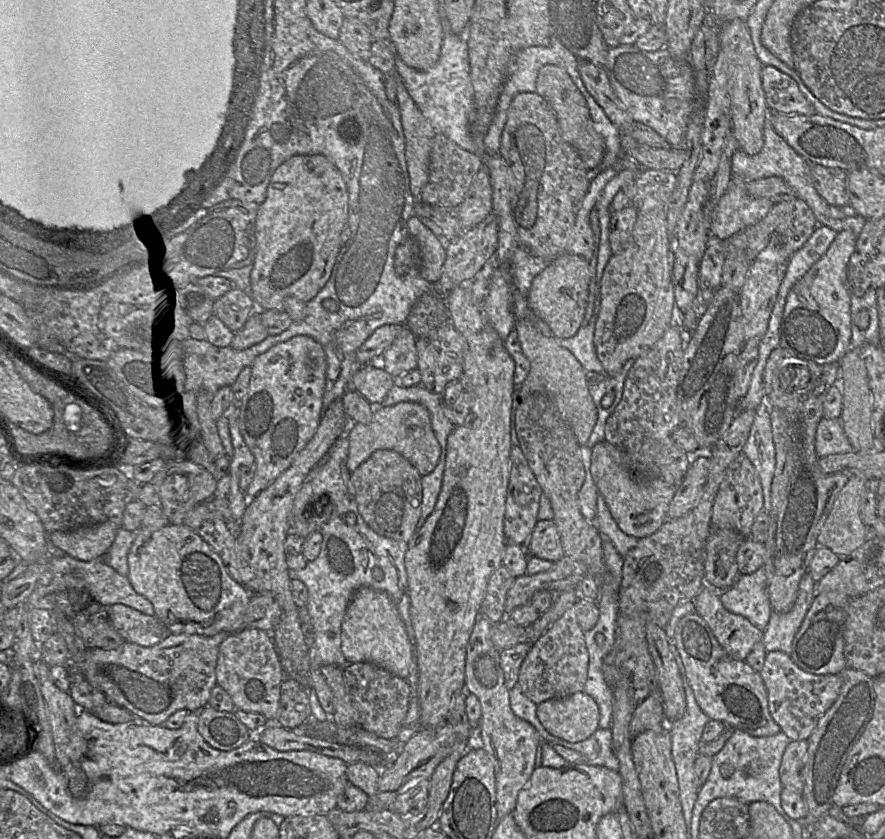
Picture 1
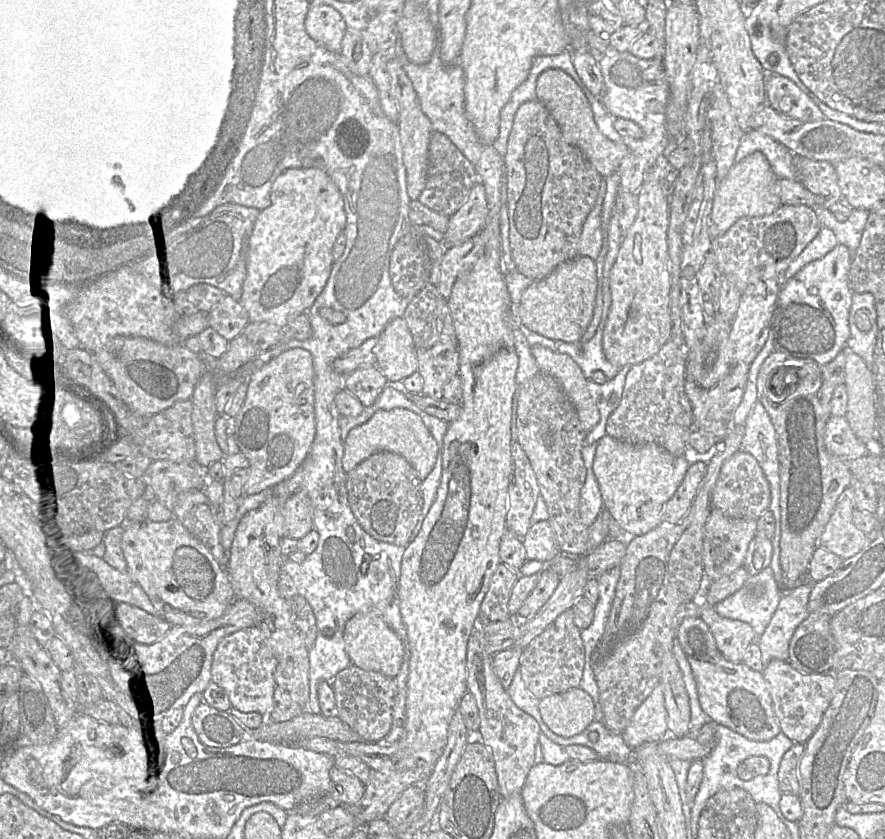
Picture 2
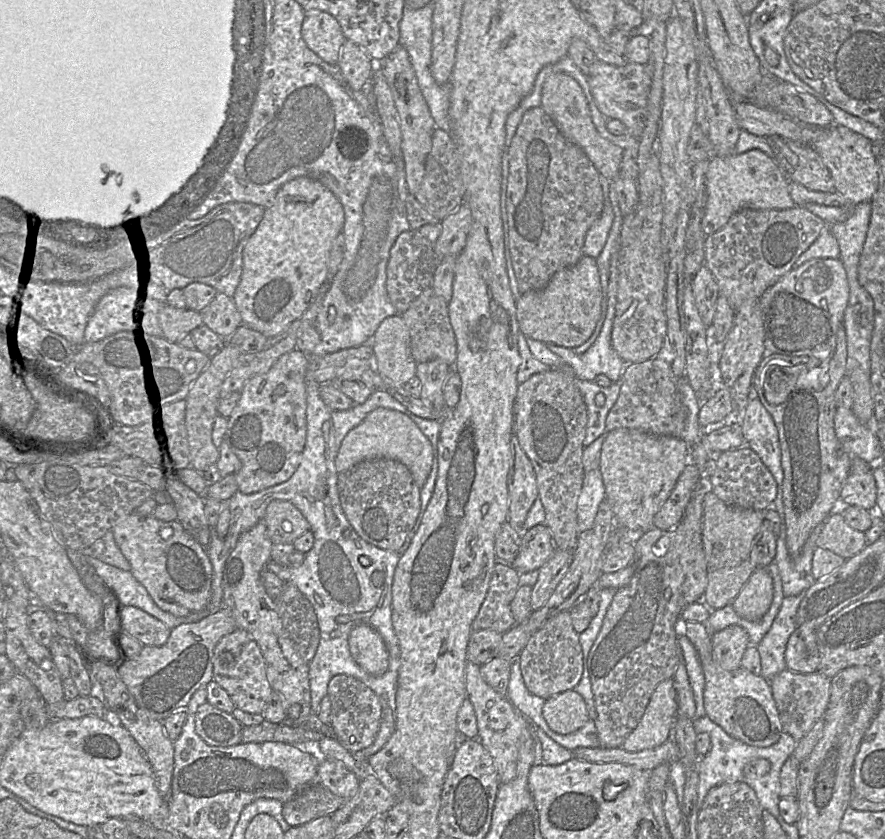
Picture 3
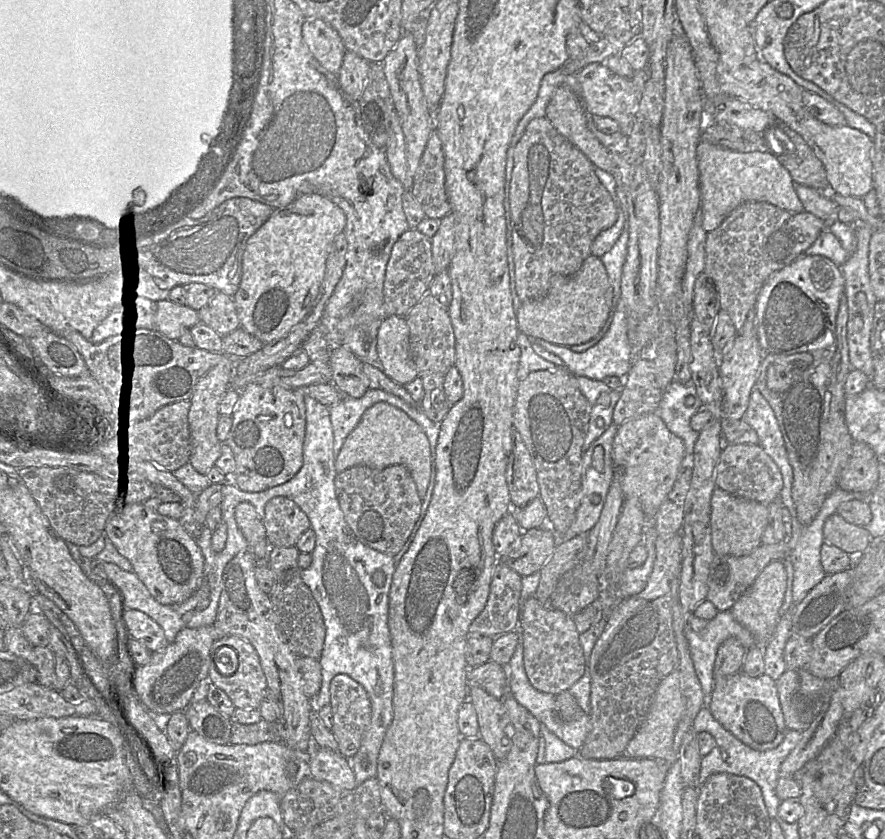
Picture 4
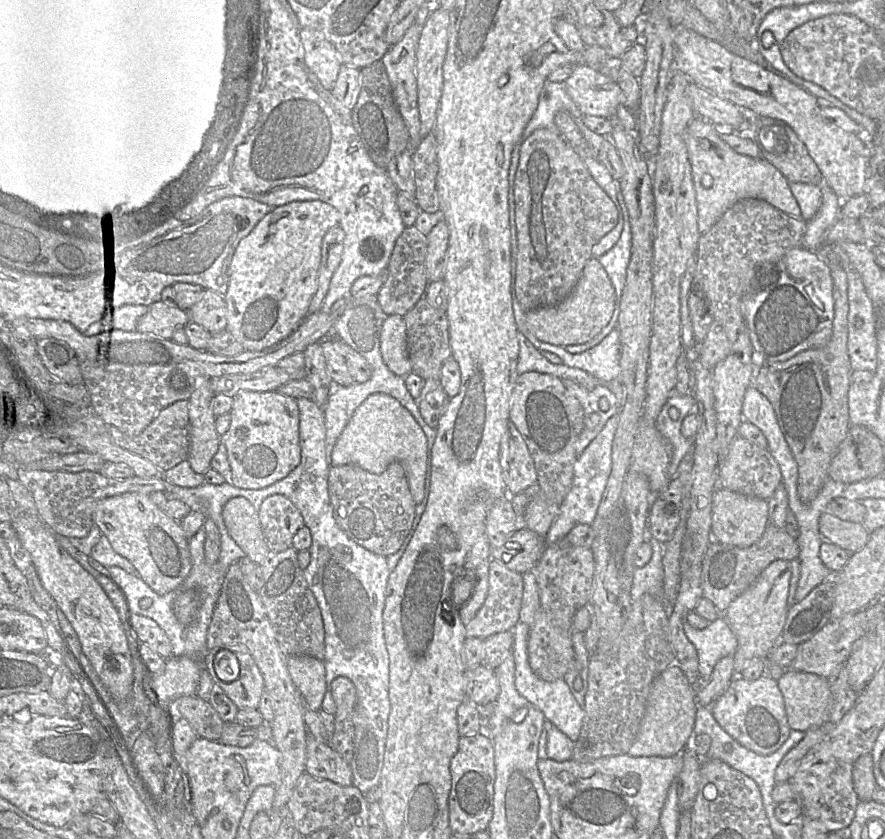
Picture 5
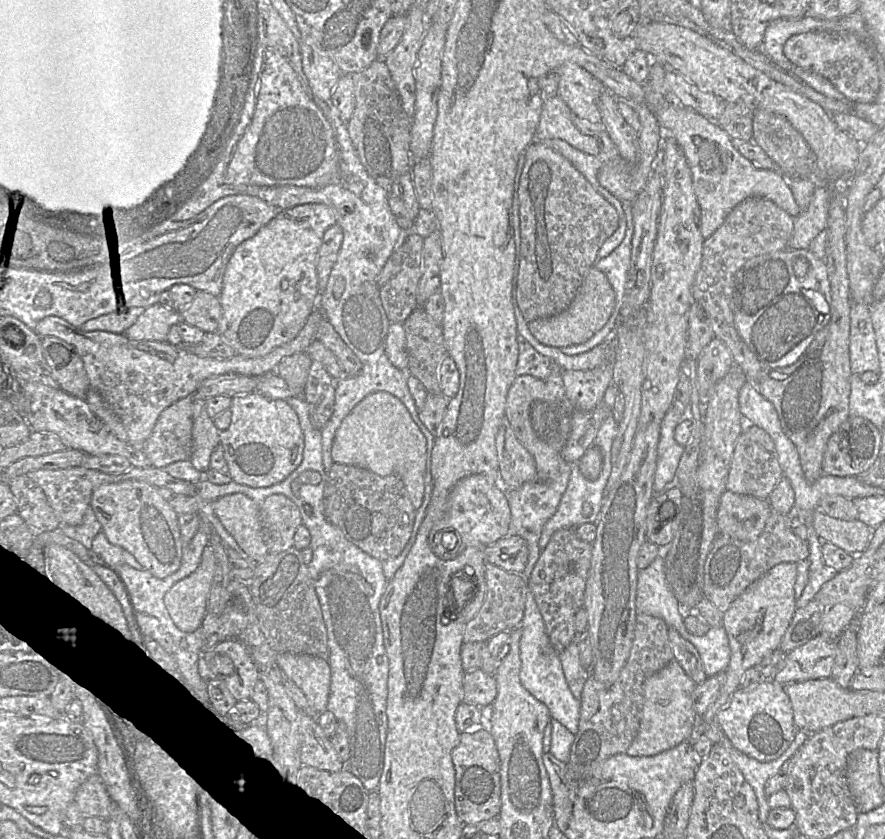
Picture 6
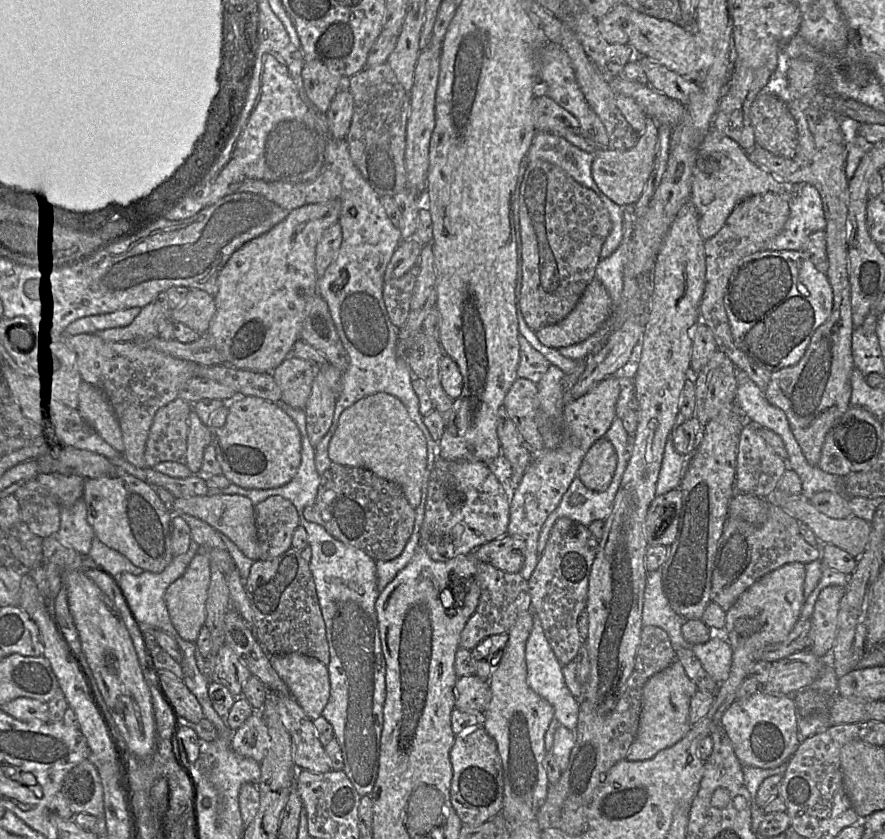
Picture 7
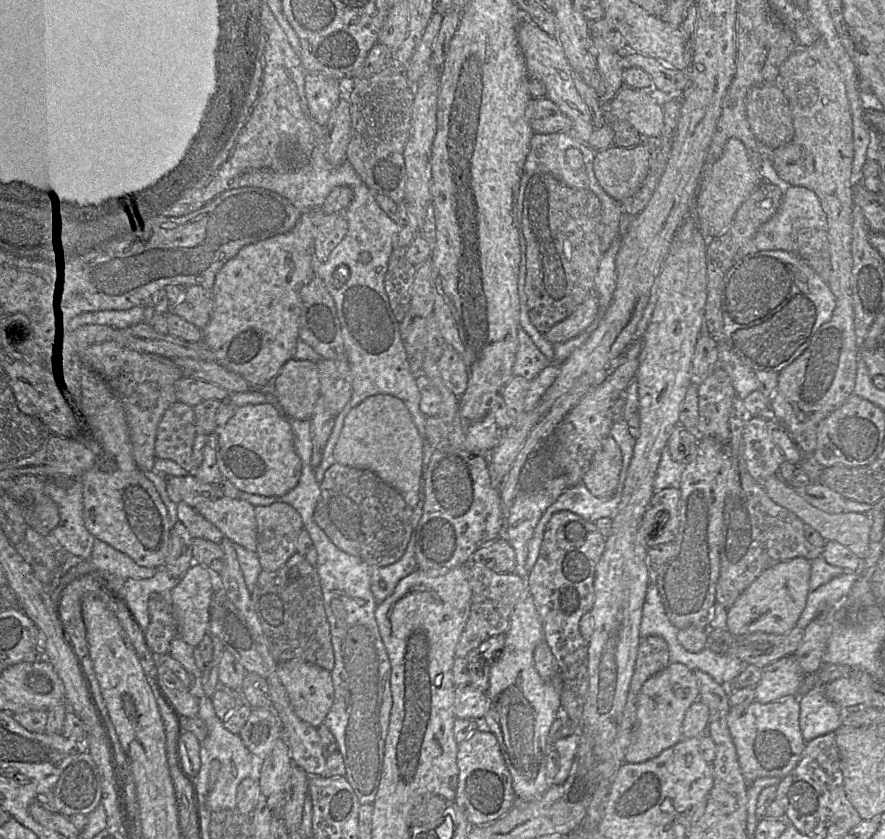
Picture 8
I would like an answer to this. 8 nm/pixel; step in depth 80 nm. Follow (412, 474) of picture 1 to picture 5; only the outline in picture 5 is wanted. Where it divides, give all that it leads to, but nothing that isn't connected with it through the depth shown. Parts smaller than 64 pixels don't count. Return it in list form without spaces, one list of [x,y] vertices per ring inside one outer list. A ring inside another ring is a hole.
[[[391,463],[381,474],[370,473],[357,465],[331,466],[328,493],[336,523],[350,539],[367,550],[385,557],[399,551],[412,527],[417,505],[411,495],[405,469],[401,463]]]

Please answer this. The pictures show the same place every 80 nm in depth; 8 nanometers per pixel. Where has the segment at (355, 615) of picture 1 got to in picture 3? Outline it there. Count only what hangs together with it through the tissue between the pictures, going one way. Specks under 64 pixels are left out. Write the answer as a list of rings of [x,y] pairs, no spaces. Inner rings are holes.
[[[355,626],[349,634],[348,645],[351,656],[365,672],[380,676],[388,670],[388,650],[382,637],[372,626]]]

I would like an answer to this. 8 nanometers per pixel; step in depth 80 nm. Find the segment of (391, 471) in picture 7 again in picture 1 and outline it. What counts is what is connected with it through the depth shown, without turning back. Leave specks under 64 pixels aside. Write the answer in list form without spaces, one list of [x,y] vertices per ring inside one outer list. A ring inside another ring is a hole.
[[[415,402],[375,407],[369,424],[351,424],[346,435],[349,441],[347,468],[350,472],[355,471],[376,450],[394,450],[407,459],[421,476],[426,476],[434,470],[441,454],[429,411],[424,405]]]

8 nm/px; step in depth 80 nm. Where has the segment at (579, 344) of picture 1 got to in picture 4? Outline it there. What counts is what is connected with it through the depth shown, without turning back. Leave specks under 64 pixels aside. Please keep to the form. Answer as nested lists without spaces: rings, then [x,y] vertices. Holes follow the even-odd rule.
[[[617,301],[616,310],[609,330],[604,337],[593,347],[584,352],[574,352],[568,346],[560,346],[542,339],[529,338],[531,342],[535,342],[549,352],[560,357],[567,369],[575,377],[586,377],[592,380],[603,381],[605,378],[615,376],[625,378],[632,365],[632,348],[627,337],[627,319],[623,311],[623,301]]]

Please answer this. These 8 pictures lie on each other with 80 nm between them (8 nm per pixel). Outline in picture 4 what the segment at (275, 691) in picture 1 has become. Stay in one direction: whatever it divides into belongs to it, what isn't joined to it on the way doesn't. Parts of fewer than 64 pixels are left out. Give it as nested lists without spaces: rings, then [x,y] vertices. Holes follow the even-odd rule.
[[[236,635],[217,639],[211,648],[209,677],[222,689],[236,708],[259,709],[267,691],[267,680],[259,656],[250,642]],[[223,646],[232,647],[238,654],[238,668],[231,676],[223,676],[216,668],[216,654]]]

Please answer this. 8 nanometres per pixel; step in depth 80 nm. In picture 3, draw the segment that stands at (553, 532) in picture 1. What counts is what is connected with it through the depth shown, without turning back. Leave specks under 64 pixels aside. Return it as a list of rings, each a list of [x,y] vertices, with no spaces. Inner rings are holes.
[[[538,524],[521,533],[520,548],[511,566],[519,574],[538,570],[556,549],[548,527]]]

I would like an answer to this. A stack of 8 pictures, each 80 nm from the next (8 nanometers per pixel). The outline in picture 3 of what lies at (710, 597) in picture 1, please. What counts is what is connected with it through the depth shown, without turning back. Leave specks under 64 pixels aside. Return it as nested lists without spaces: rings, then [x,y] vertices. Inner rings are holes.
[[[731,625],[712,634],[712,656],[724,670],[741,666],[742,657],[749,646],[748,633],[738,625]]]

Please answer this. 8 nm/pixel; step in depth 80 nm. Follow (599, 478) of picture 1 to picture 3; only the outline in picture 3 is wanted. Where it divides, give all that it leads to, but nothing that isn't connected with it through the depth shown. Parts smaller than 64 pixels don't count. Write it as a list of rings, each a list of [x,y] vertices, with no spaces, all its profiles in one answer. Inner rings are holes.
[[[635,429],[610,431],[601,447],[599,469],[617,527],[647,532],[686,466],[690,447],[681,437],[655,435]]]

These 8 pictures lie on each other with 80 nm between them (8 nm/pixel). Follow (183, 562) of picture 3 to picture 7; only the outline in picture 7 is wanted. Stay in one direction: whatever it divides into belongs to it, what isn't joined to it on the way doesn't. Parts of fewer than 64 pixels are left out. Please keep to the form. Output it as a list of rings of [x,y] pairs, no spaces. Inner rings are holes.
[[[128,473],[114,474],[85,481],[83,499],[87,522],[106,546],[124,555],[143,571],[162,572],[173,560],[172,511],[162,502],[153,486]]]

